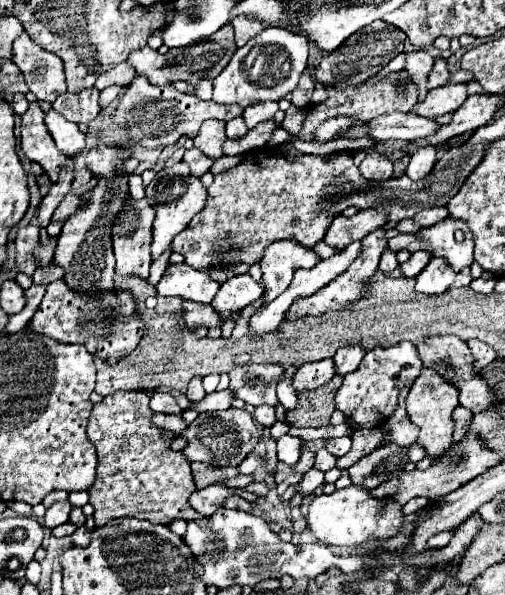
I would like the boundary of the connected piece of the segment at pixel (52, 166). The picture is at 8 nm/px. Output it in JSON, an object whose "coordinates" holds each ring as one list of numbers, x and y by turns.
{"coordinates":[[31,103,27,113,21,117,21,149,31,161,39,163,49,175,51,183,55,183,67,157,55,147,43,117,45,113,41,111,41,107,37,103]]}

